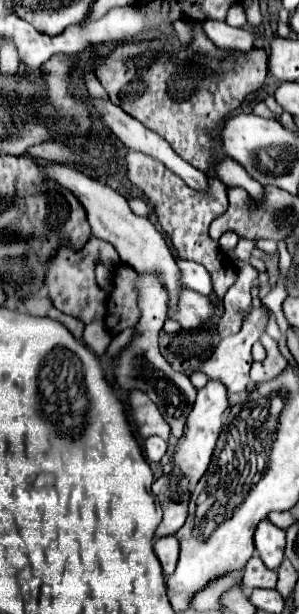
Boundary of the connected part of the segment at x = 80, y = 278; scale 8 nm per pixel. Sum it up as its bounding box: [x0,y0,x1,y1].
[44,235,120,325]

